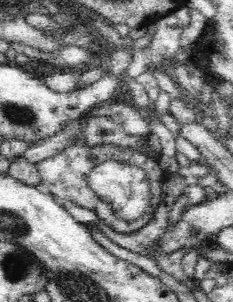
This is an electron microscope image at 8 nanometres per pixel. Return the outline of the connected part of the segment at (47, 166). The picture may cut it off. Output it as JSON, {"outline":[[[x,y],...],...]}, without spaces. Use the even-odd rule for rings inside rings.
{"outline":[[[83,133],[76,134],[68,145],[53,156],[47,157],[45,160],[38,162],[36,167],[39,170],[39,177],[42,181],[42,188],[48,191],[58,201],[64,202],[67,199],[75,202],[75,204],[81,206],[81,208],[87,208],[87,210],[93,210],[97,214],[99,219],[103,219],[107,226],[110,226],[117,234],[131,234],[131,232],[137,232],[141,230],[145,224],[153,218],[155,210],[163,198],[163,184],[167,180],[170,172],[161,168],[158,158],[153,158],[144,155],[137,150],[129,150],[127,148],[121,148],[117,144],[97,144],[97,146],[87,146],[83,142]],[[107,160],[118,160],[119,162],[132,164],[133,166],[141,168],[146,173],[147,179],[150,185],[151,200],[149,200],[149,208],[141,218],[137,218],[135,222],[125,222],[117,215],[112,214],[112,208],[107,203],[101,202],[99,198],[95,196],[95,193],[88,188],[87,176],[93,168],[98,168],[102,163],[106,163]]]}

